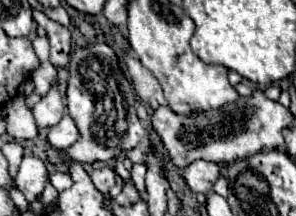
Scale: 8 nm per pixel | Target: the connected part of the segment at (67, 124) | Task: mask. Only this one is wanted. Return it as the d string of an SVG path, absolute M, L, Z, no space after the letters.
M64 116L56 126L50 126L48 128L48 142L52 148L56 150L62 150L64 146L70 146L72 142L76 142L78 138L78 130L76 130L76 124L72 122L72 118Z

